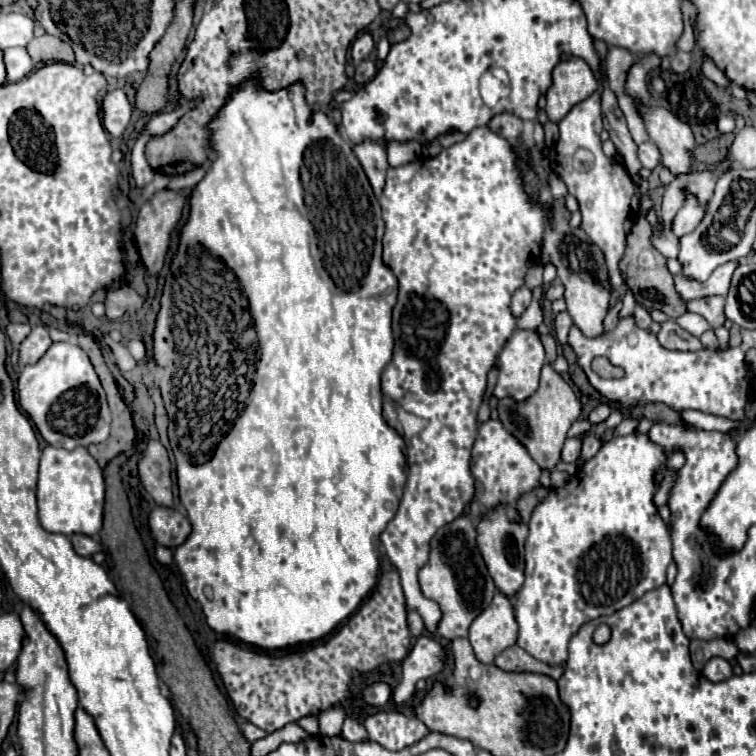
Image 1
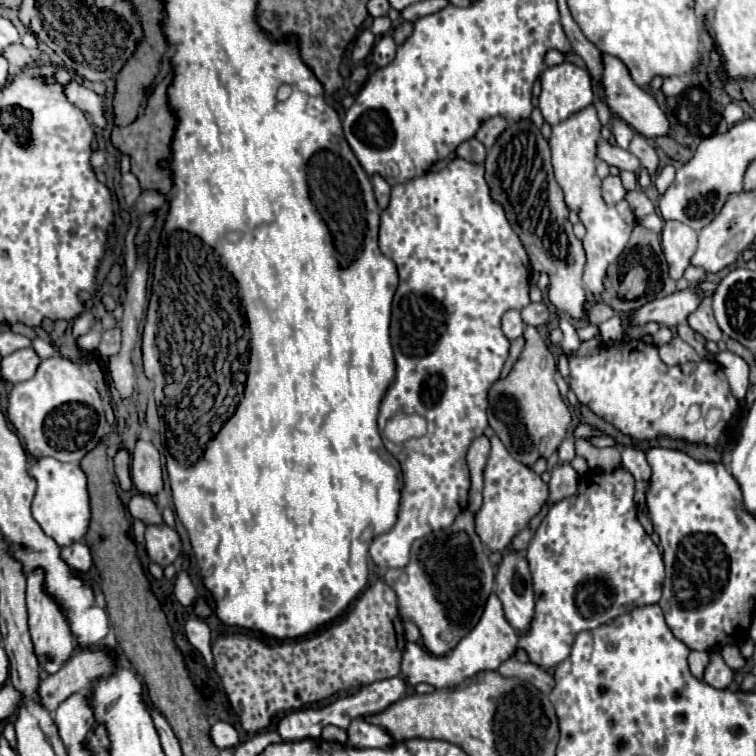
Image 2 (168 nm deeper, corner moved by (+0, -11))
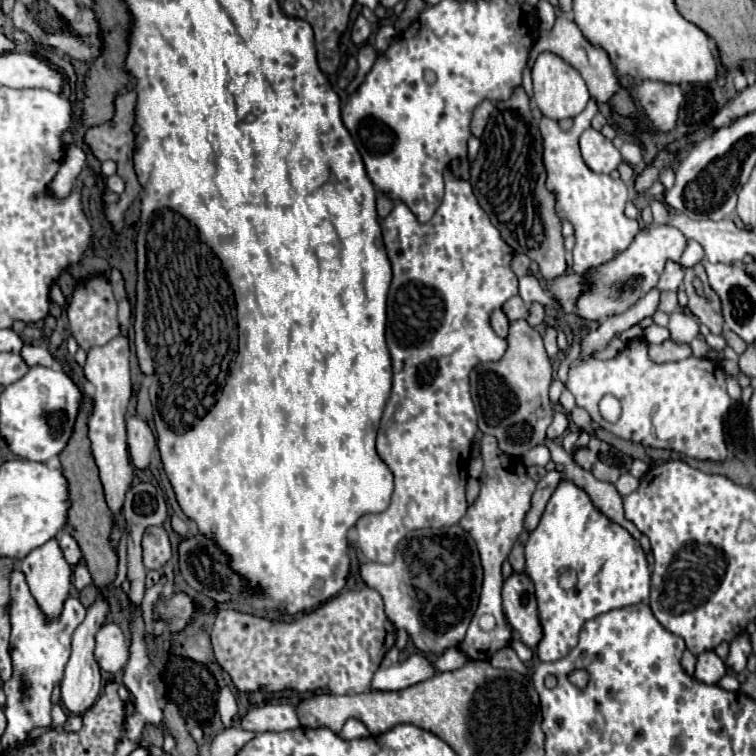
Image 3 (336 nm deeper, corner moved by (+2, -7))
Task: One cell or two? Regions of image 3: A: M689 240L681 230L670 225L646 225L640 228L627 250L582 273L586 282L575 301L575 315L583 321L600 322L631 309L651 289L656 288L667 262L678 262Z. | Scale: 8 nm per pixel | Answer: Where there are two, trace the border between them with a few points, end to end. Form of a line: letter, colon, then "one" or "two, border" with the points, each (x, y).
A: one

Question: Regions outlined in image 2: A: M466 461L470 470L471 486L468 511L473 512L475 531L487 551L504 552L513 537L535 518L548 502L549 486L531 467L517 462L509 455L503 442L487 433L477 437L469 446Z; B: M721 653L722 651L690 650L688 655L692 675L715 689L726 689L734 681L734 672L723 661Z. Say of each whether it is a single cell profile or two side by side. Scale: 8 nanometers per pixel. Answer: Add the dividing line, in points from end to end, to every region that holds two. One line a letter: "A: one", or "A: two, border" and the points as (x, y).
A: two, border (490, 437), (489, 452), (486, 463), (482, 468), (481, 503), (476, 514)
B: two, border (710, 652), (709, 661), (704, 669), (702, 679)

